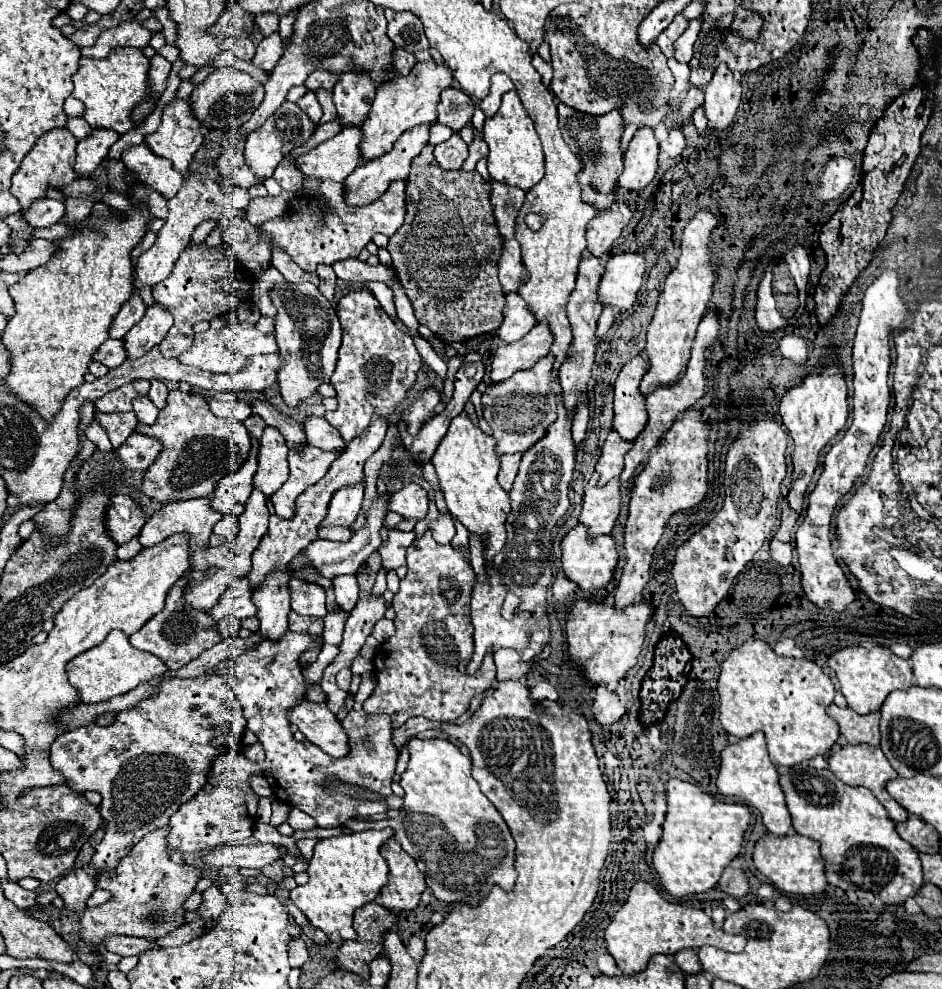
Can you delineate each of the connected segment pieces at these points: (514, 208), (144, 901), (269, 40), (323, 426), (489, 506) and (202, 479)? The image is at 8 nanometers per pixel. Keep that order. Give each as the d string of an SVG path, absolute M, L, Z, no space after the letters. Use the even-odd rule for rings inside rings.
M491 182L491 204L495 208L497 228L505 240L511 240L515 236L515 220L523 206L523 200L525 194L519 188Z
M161 828L137 842L133 850L119 860L113 876L97 876L97 888L109 890L111 900L101 906L87 908L81 916L81 938L93 952L103 954L103 942L109 936L137 936L159 940L187 922L187 910L183 904L193 894L199 878L203 876L203 870L197 868L197 872L193 872L193 868L187 864L173 864L167 854L165 832L167 828Z
M275 32L273 36L267 36L261 40L261 44L257 46L257 54L253 58L253 64L263 70L273 70L281 56L283 56L283 42L281 42L279 34Z
M309 416L303 424L307 440L311 446L321 448L321 450L329 450L329 452L343 452L345 450L345 442L339 434L337 428L333 428L325 418L317 418L317 416Z
M463 412L451 420L449 430L439 442L431 462L441 480L447 510L451 512L451 516L459 520L471 534L477 534L479 538L487 536L487 540L483 540L483 558L485 564L491 566L495 554L505 546L505 520L511 510L509 496L497 482L501 466L499 454L495 450L495 440L483 434L479 426L475 426L471 418Z
M171 390L167 406L159 412L153 426L139 424L135 432L157 436L163 442L163 452L155 460L143 478L141 490L159 502L177 502L185 498L209 498L219 484L229 474L229 450L231 450L231 472L241 468L249 458L251 440L237 420L217 418L205 398L195 394L183 394L181 390Z

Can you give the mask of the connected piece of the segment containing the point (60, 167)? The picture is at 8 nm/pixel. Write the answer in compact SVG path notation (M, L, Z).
M57 128L45 136L41 136L41 140L37 142L37 148L33 148L33 152L29 152L29 156L23 160L17 176L13 176L13 184L11 184L11 194L19 200L21 208L27 208L31 204L31 200L35 198L45 198L47 186L53 188L63 188L67 184L71 184L73 180L77 180L77 174L73 172L73 160L75 160L75 146L77 140L73 138L73 134L67 128Z

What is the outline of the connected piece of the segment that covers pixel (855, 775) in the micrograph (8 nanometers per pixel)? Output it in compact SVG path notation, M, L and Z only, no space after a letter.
M847 744L847 746L843 746L843 748L835 748L835 750L831 750L829 768L831 768L831 772L833 772L841 782L845 782L845 784L849 784L849 786L869 788L869 790L873 792L873 796L885 806L885 810L889 812L891 820L895 820L895 822L905 822L905 820L907 820L907 816L909 816L907 810L905 810L903 806L899 806L899 804L889 796L889 792L885 790L887 782L893 780L893 778L897 778L897 772L895 772L893 766L887 762L885 754L883 754L879 748L869 746L869 744L857 744L857 746Z

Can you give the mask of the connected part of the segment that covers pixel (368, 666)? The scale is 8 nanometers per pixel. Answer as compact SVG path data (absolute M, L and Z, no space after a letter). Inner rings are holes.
M362 656L357 657L351 665L352 674L363 674L364 672L372 671L374 669L372 661L365 659Z

